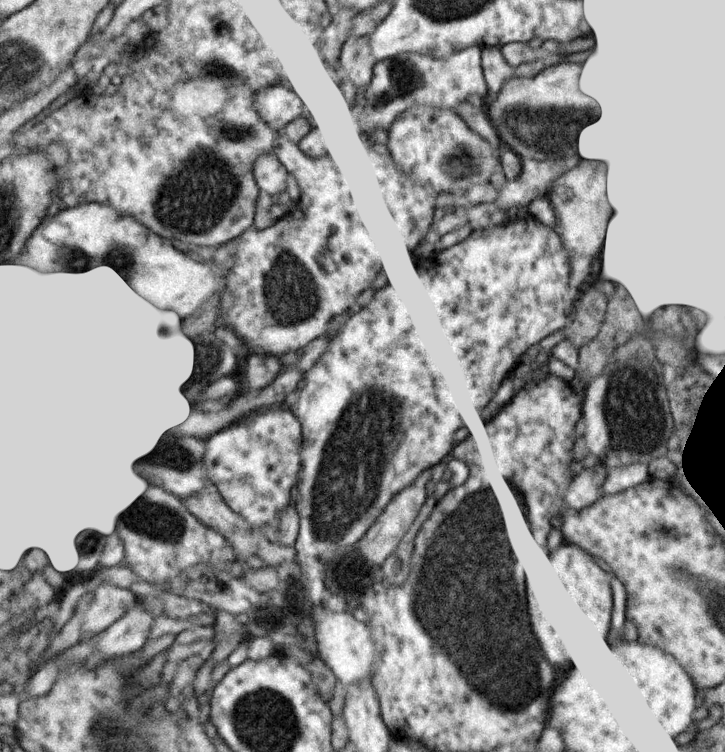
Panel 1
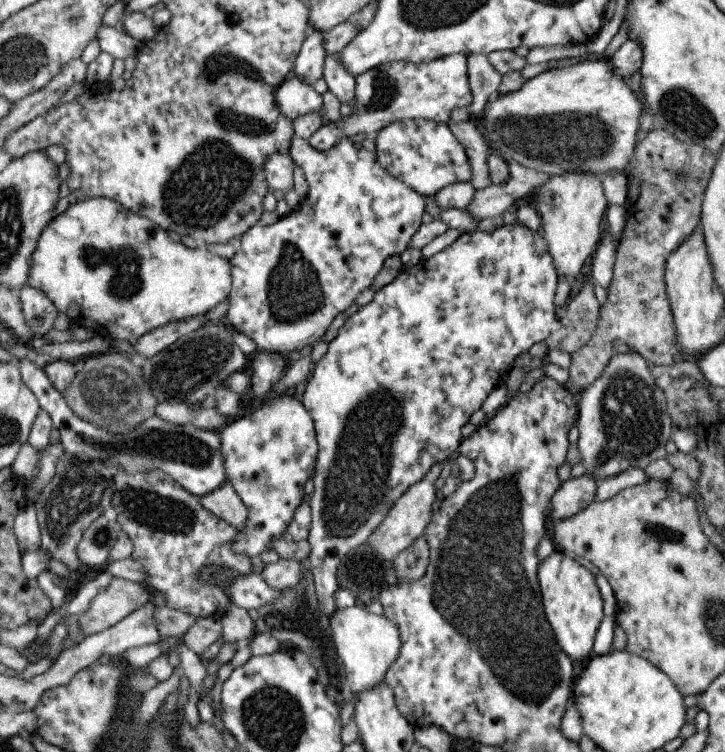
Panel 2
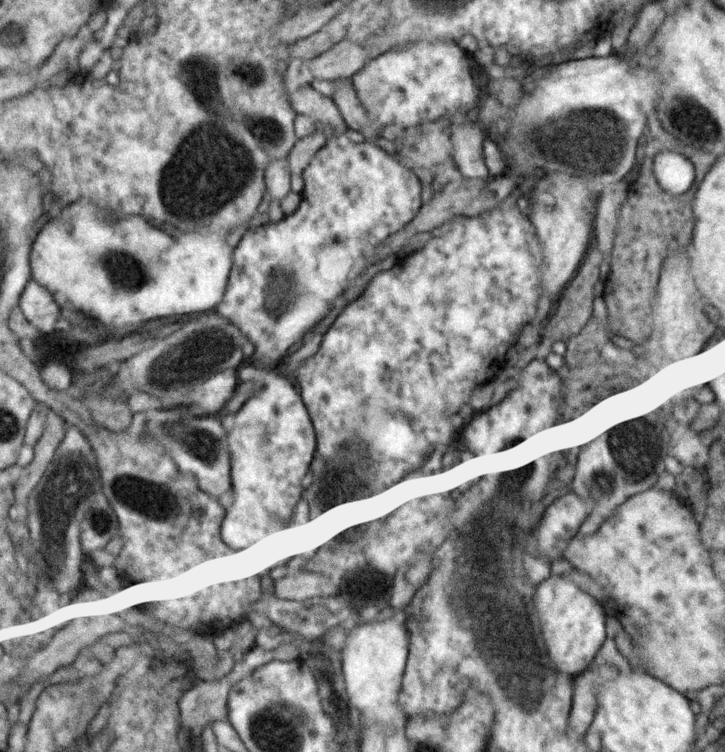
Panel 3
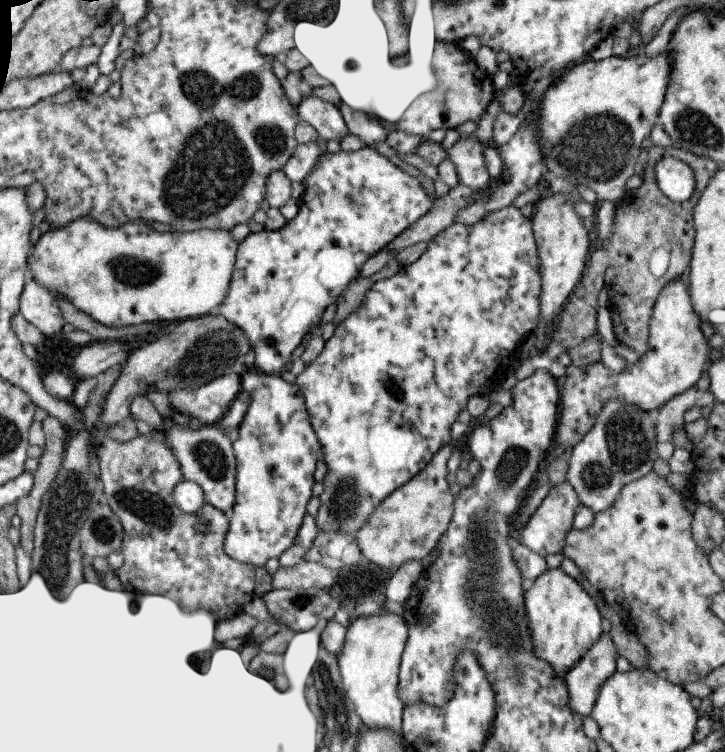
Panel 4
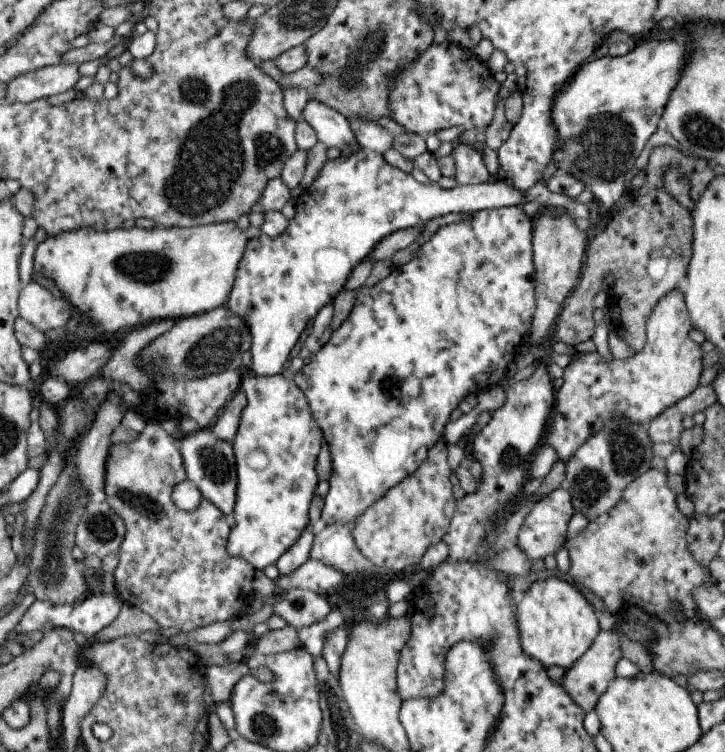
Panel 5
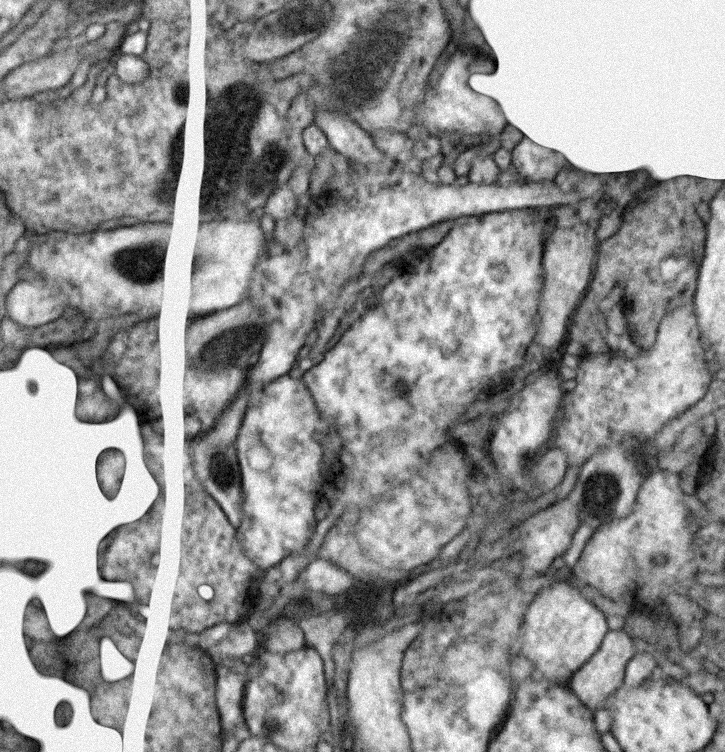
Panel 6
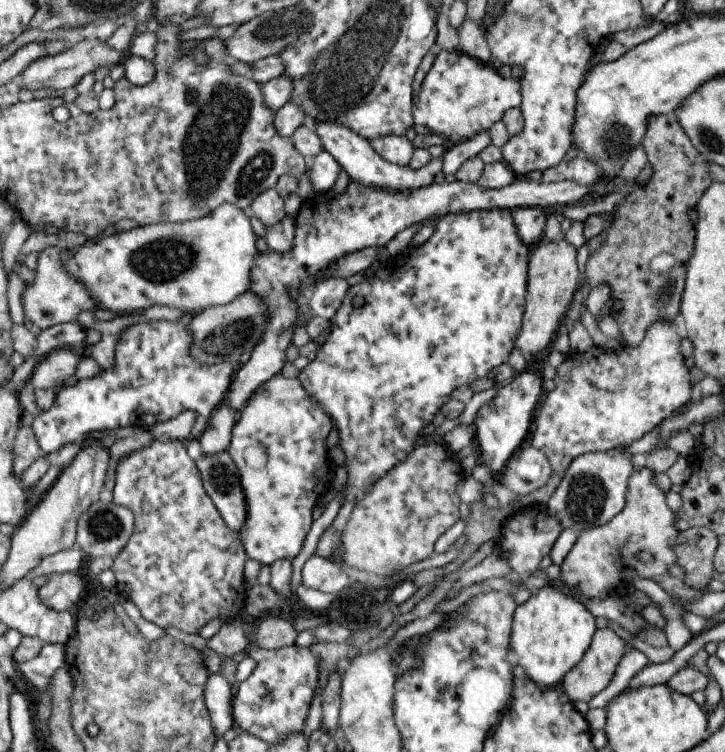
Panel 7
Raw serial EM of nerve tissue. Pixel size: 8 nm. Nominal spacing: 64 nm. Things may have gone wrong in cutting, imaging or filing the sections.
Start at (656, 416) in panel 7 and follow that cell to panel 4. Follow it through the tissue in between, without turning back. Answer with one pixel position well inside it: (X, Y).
(677, 354)

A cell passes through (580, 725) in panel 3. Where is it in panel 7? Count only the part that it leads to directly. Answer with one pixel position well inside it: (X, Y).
(592, 675)

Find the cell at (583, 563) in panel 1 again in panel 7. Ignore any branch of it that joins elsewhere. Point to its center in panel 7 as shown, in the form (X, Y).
(550, 634)

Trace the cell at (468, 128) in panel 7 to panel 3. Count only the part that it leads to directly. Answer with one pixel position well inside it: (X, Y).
(409, 85)

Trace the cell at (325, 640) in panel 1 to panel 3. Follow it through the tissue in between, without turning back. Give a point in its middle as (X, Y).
(374, 656)

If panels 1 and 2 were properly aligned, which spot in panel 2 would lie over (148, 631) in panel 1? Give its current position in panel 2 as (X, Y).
(161, 624)

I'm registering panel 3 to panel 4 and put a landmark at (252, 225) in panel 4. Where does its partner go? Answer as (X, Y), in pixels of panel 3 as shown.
(251, 222)

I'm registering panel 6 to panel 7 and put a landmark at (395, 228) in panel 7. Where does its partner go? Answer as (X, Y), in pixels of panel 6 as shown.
(407, 229)

